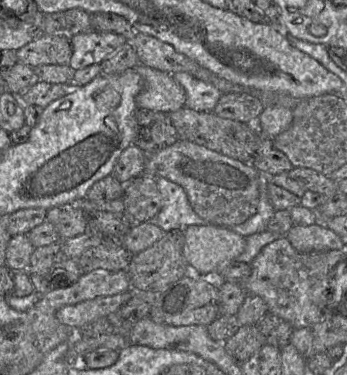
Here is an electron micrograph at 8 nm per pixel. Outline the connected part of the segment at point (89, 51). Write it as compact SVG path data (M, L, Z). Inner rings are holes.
M90 30L70 36L72 56L69 66L76 70L101 64L128 42L125 36Z

